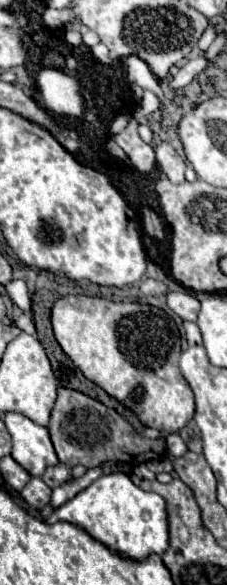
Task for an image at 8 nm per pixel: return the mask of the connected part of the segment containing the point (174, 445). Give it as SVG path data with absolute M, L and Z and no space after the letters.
M179 433L165 435L165 441L167 441L167 449L169 449L169 459L177 459L177 457L181 457L187 451L187 445L179 437Z

